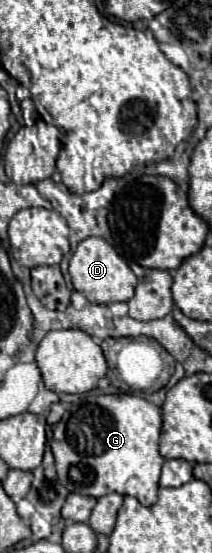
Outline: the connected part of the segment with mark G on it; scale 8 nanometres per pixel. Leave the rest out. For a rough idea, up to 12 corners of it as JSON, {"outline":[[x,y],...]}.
{"outline":[[80,395],[54,427],[58,481],[156,503],[162,409]]}

